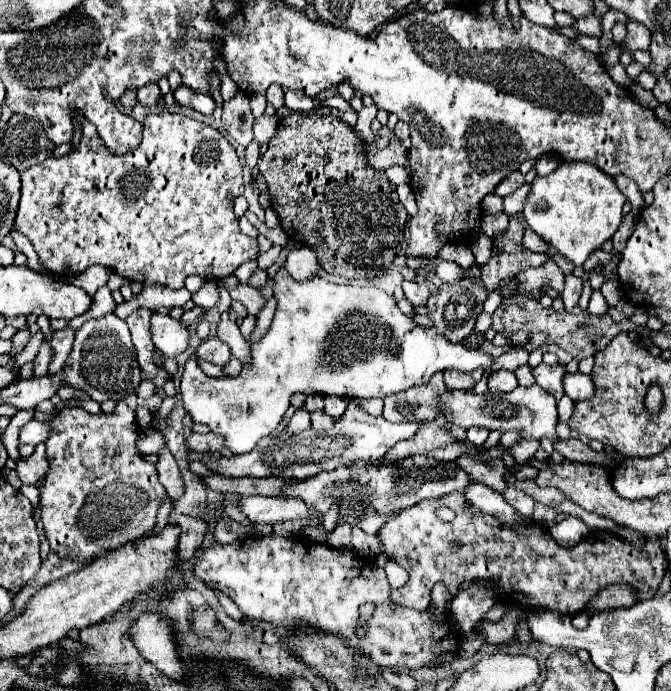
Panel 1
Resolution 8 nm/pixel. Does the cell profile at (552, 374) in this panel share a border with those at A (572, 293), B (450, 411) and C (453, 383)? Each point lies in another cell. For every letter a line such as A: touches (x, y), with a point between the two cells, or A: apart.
A: apart
B: touches (546, 391)
C: apart

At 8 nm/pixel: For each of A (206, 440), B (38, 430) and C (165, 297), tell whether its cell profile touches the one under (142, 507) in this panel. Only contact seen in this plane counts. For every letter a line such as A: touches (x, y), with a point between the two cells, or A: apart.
A: apart
B: touches (51, 431)
C: apart

